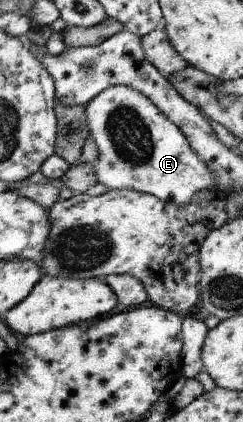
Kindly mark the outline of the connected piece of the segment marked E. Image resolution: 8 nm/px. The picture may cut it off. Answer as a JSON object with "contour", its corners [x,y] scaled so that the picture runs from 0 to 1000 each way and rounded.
{"contour":[[[473,201],[412,218],[354,251],[354,289],[412,360],[383,391],[399,434],[432,438],[444,453],[560,450],[757,488],[831,450],[889,450],[893,424],[864,393],[782,351],[745,303],[547,206]]]}

